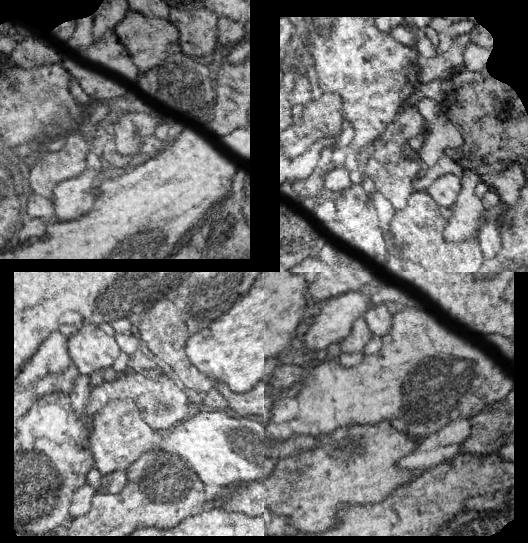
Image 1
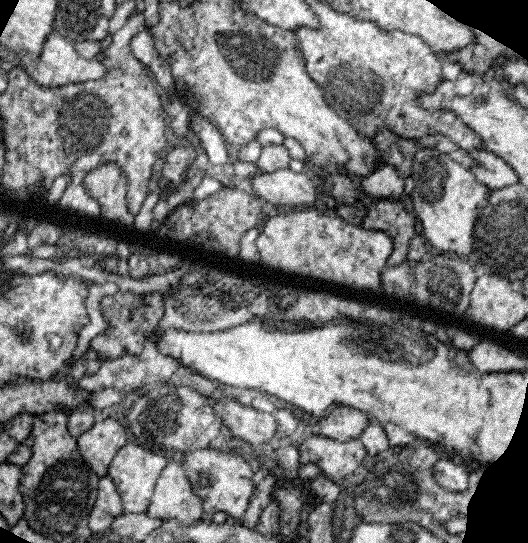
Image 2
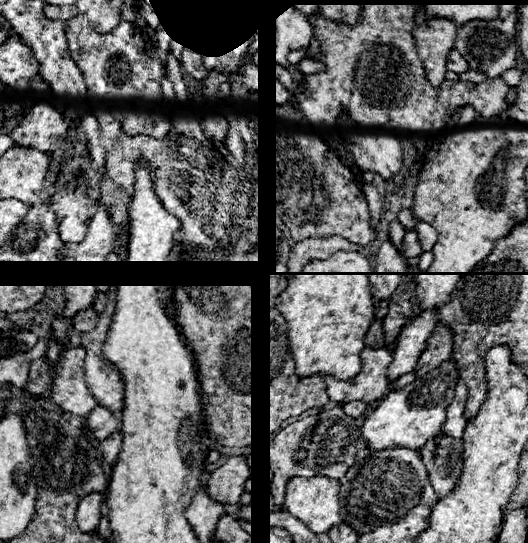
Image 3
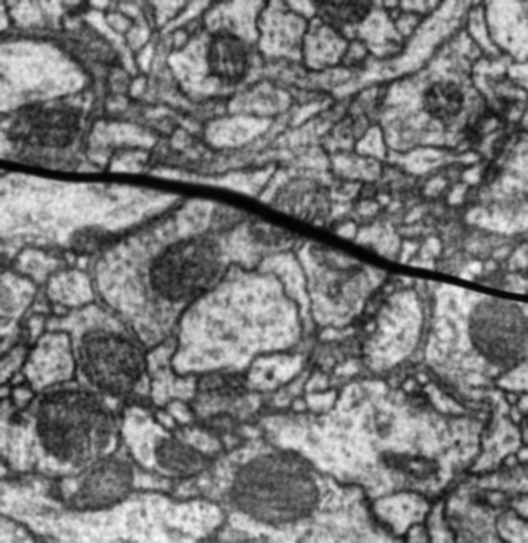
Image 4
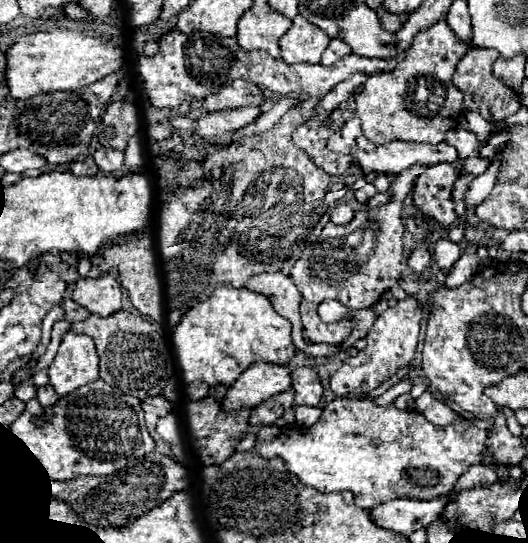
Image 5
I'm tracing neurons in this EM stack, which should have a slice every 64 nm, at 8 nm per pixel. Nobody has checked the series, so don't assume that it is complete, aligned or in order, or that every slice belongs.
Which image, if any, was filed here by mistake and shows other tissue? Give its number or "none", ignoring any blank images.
none

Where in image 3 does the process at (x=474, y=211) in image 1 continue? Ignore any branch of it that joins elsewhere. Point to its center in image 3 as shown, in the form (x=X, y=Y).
(x=375, y=68)

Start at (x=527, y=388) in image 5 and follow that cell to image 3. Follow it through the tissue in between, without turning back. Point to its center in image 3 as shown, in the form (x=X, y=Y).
(x=435, y=35)

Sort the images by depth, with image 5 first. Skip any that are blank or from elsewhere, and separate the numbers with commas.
5, 4, 3, 2, 1

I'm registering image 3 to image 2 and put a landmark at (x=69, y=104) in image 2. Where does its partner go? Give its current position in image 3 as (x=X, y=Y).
(x=395, y=53)

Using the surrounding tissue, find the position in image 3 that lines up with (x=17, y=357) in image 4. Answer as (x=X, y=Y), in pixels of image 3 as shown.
(x=303, y=533)

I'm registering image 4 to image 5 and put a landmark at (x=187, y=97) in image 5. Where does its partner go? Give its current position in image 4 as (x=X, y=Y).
(x=211, y=100)

